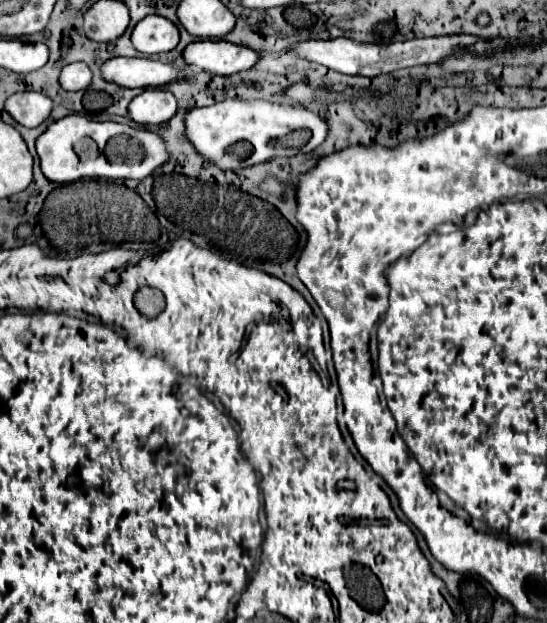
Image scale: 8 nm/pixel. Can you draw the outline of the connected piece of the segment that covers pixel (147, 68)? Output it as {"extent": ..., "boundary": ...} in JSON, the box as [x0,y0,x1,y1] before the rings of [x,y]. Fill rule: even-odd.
{"extent":[100,57,176,89],"boundary":[[[114,57],[106,61],[100,67],[100,73],[104,81],[128,89],[160,87],[176,79],[176,71],[172,65],[152,59],[128,59],[128,57]]]}

